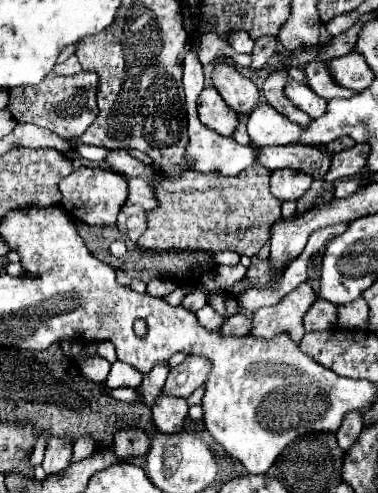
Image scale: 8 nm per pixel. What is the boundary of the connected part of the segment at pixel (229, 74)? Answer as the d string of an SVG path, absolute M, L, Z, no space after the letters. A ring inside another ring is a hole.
M227 64L215 66L213 84L223 96L223 100L237 114L249 114L259 104L257 86L249 78L241 76L233 66L227 66Z

